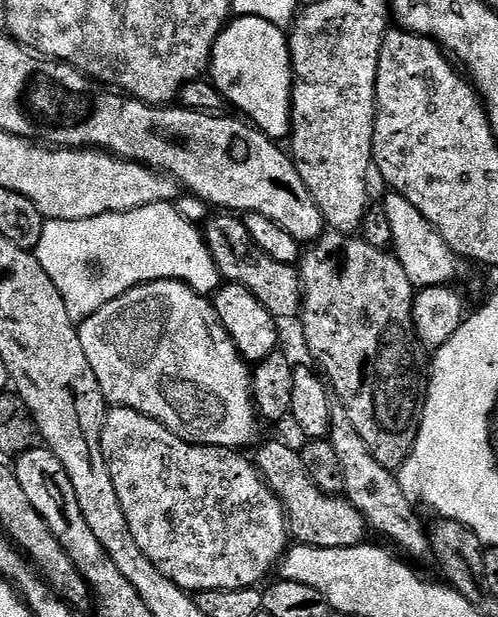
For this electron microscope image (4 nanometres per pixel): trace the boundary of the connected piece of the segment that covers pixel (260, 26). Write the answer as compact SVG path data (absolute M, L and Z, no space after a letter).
M235 16L216 39L210 52L209 80L218 88L219 98L239 109L237 112L254 128L275 143L282 143L290 135L290 91L294 72L290 68L290 45L283 26L268 23L259 17Z

